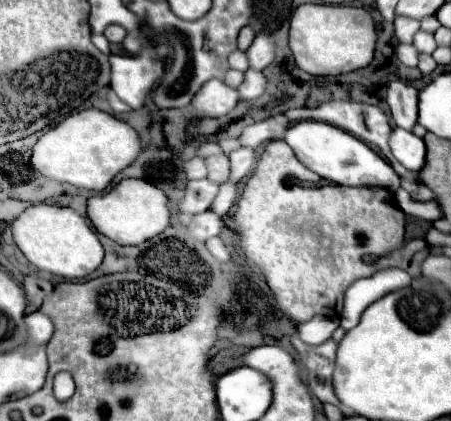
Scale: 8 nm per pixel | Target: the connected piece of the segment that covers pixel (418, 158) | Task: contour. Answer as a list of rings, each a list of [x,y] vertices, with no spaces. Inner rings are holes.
[[[395,127],[389,137],[393,157],[409,171],[419,171],[425,165],[425,143],[411,131]]]

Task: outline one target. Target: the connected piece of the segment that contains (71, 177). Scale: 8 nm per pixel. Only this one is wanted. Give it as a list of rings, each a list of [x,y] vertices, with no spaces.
[[[85,109],[69,115],[39,137],[31,149],[31,167],[43,177],[59,183],[69,183],[89,191],[103,191],[121,169],[133,163],[139,151],[139,137],[127,123],[99,109]]]

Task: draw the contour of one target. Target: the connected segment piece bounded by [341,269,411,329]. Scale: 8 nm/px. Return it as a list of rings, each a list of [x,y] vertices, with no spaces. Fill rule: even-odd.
[[[383,269],[367,279],[355,281],[345,293],[341,327],[343,329],[355,327],[359,323],[361,313],[371,303],[375,303],[377,299],[381,299],[387,293],[395,293],[399,289],[405,289],[407,285],[411,285],[411,277],[403,269]]]

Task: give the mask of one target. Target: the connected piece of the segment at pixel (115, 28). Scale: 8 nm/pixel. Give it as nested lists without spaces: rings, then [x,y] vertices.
[[[109,25],[105,29],[105,37],[109,39],[109,43],[121,43],[125,35],[127,35],[127,31],[123,27],[119,27],[119,25]]]

